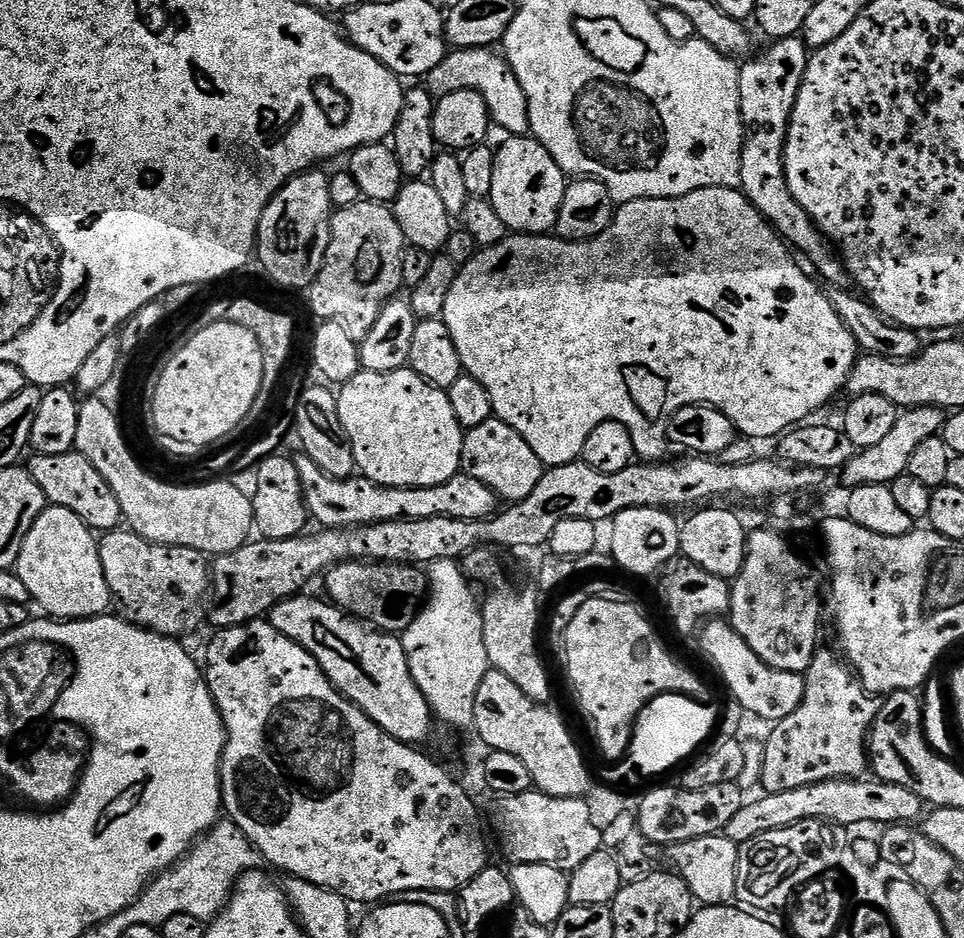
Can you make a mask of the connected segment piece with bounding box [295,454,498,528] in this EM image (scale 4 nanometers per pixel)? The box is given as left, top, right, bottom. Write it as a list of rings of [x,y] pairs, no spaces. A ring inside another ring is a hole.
[[[309,456],[295,457],[298,478],[302,482],[304,501],[309,517],[317,525],[326,528],[356,528],[360,524],[377,524],[391,520],[414,518],[462,518],[463,520],[487,520],[498,511],[498,497],[486,482],[457,474],[438,486],[425,488],[387,488],[363,478],[339,480],[330,478]]]

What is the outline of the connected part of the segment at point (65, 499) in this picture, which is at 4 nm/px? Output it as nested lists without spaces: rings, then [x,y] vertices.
[[[73,450],[66,454],[54,454],[53,456],[33,455],[31,459],[32,461],[27,461],[26,464],[28,473],[34,478],[34,482],[38,482],[42,494],[46,494],[49,505],[65,508],[78,514],[78,518],[82,518],[89,528],[100,534],[115,532],[121,527],[124,515],[122,514],[122,506],[118,506],[118,498],[114,498],[114,490],[110,490],[106,478],[102,478],[102,474],[98,474],[98,470],[94,470],[92,463],[80,452]]]

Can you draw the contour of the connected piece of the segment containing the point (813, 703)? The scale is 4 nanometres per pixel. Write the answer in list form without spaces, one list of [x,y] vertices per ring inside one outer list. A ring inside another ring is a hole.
[[[824,650],[817,651],[816,655],[812,657],[810,666],[807,672],[803,673],[804,677],[804,697],[802,702],[798,706],[798,710],[794,710],[794,714],[790,714],[787,718],[782,718],[776,721],[776,725],[773,728],[773,733],[770,734],[770,738],[764,742],[765,756],[762,758],[762,770],[761,780],[759,787],[763,789],[765,793],[781,792],[782,790],[798,790],[802,786],[810,786],[811,784],[817,784],[818,782],[824,782],[826,780],[850,780],[853,778],[860,778],[869,771],[870,761],[868,759],[868,734],[872,730],[872,723],[874,718],[880,712],[880,704],[877,703],[873,697],[864,689],[864,685],[855,674],[855,671],[835,651],[824,652]]]

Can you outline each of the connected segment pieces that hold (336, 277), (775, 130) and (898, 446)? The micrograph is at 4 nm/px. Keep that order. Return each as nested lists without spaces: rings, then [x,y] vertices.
[[[361,198],[354,206],[335,209],[330,226],[329,249],[326,250],[325,260],[318,270],[317,277],[306,289],[308,308],[317,316],[315,319],[320,322],[336,320],[339,324],[343,324],[350,338],[354,338],[357,342],[366,339],[378,321],[384,305],[399,293],[396,291],[401,291],[404,282],[402,258],[405,247],[406,241],[396,221],[396,213],[389,205]]]
[[[799,35],[788,36],[785,40],[777,40],[769,45],[761,56],[753,55],[740,64],[738,94],[740,113],[744,119],[740,188],[748,201],[768,219],[776,235],[805,261],[808,259],[812,263],[811,271],[817,277],[825,276],[829,285],[840,286],[845,283],[844,276],[846,280],[843,259],[820,233],[820,227],[813,222],[810,214],[798,206],[784,177],[784,143],[788,137],[788,123],[798,98],[798,90],[802,86],[802,78],[806,74],[810,49]]]
[[[909,408],[901,411],[894,422],[894,430],[878,442],[878,446],[870,446],[856,454],[851,461],[844,465],[845,489],[861,488],[864,484],[886,484],[891,485],[892,481],[899,476],[905,475],[908,471],[908,463],[914,455],[914,449],[926,438],[937,435],[943,429],[946,419],[946,412],[943,408]]]

